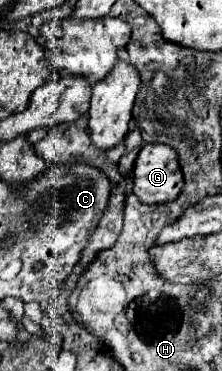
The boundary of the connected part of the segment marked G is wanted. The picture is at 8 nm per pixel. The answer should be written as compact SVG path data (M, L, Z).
M148 143L134 163L134 195L142 203L168 203L182 193L178 155L170 145Z

